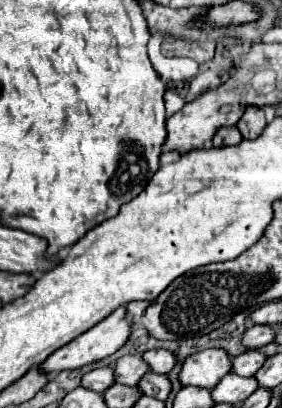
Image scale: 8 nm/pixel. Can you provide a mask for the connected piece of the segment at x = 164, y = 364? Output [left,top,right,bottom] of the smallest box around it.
[144,350,176,374]

